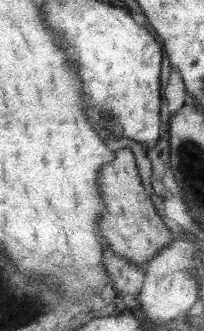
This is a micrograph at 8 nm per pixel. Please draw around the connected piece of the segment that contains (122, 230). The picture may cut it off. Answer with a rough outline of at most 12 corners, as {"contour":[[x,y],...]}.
{"contour":[[130,148],[100,171],[109,252],[147,270],[177,239]]}

